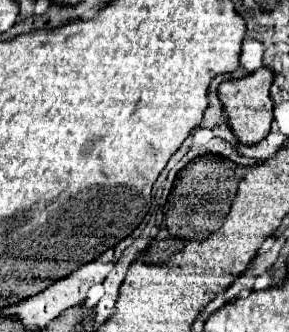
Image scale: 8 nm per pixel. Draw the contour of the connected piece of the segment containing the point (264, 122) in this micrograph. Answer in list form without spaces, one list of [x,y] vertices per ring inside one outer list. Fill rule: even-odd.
[[[259,68],[253,74],[247,74],[239,80],[227,80],[219,84],[217,96],[227,114],[227,124],[235,134],[235,138],[239,140],[239,144],[257,144],[269,134],[273,122],[273,102],[269,96],[271,82],[273,82],[273,72],[267,68]]]

